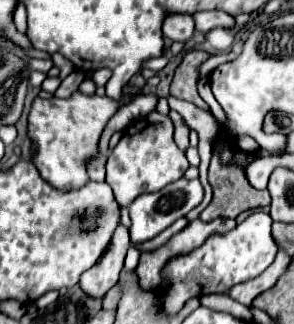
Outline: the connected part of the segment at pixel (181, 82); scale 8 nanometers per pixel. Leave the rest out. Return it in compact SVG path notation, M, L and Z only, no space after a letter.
M191 50L183 56L181 64L177 66L175 70L175 76L173 76L173 82L171 82L171 96L177 96L177 98L183 98L183 100L189 100L201 108L207 110L207 106L203 104L203 100L199 98L197 94L197 66L207 60L207 52L203 50Z

